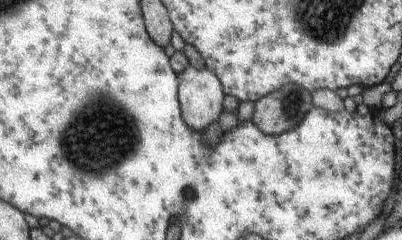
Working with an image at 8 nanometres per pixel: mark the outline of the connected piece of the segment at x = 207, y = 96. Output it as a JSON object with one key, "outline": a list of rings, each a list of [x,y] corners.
{"outline":[[[188,66],[177,74],[177,103],[179,113],[184,124],[191,130],[200,134],[209,124],[216,123],[218,115],[222,112],[221,105],[224,94],[220,83],[213,72],[203,66],[202,69],[195,69]]]}

